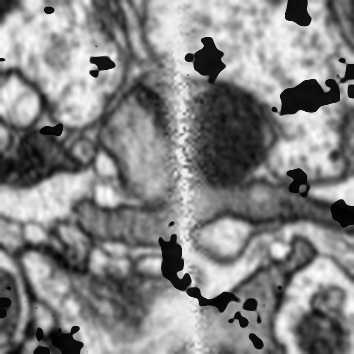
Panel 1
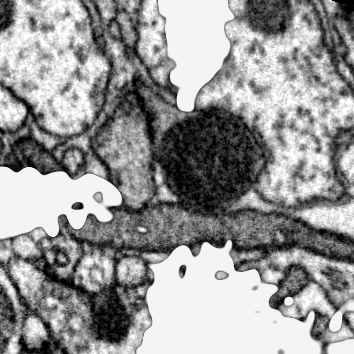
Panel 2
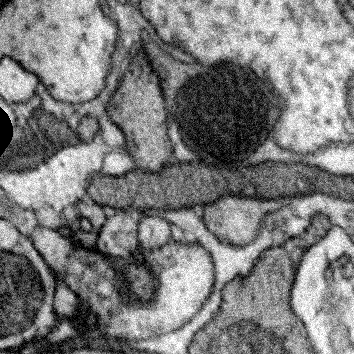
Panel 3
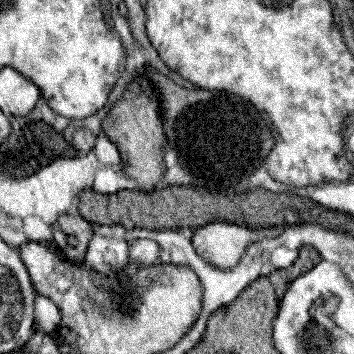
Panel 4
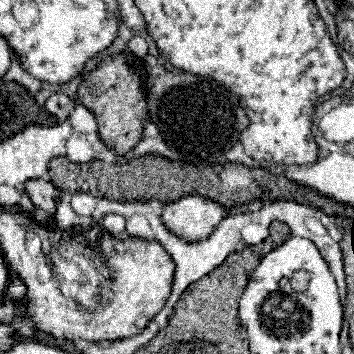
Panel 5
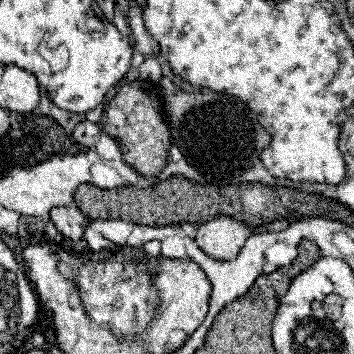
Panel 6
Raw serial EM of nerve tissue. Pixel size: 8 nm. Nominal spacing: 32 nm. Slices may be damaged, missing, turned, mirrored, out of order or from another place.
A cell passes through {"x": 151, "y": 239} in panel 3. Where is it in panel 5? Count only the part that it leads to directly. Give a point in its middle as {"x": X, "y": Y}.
{"x": 115, "y": 226}

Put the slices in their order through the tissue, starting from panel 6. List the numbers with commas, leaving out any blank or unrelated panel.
6, 5, 1, 4, 2, 3

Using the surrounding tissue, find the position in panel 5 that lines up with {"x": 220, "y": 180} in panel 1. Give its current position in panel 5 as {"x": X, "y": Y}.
{"x": 191, "y": 162}

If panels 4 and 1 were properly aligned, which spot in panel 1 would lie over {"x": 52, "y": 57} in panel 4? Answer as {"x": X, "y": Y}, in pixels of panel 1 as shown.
{"x": 56, "y": 63}

